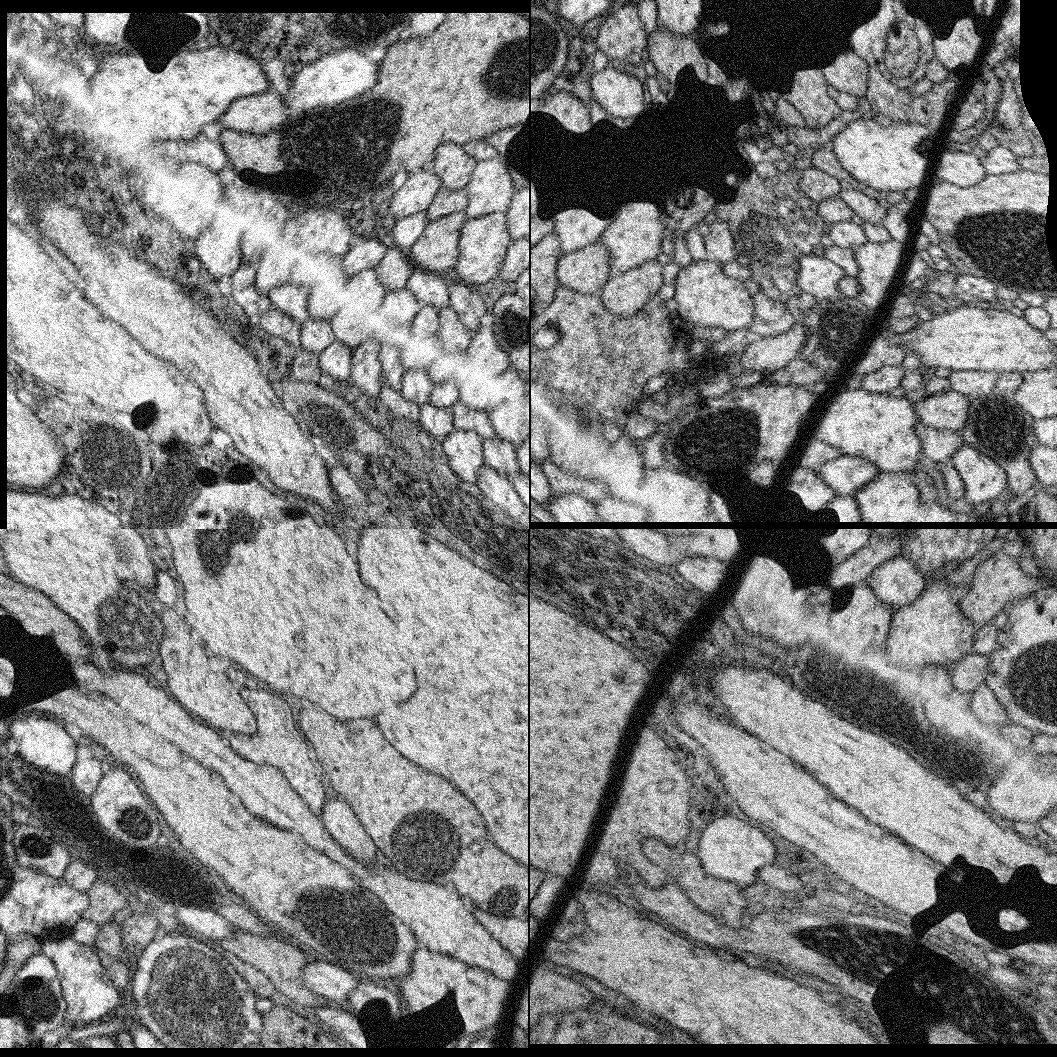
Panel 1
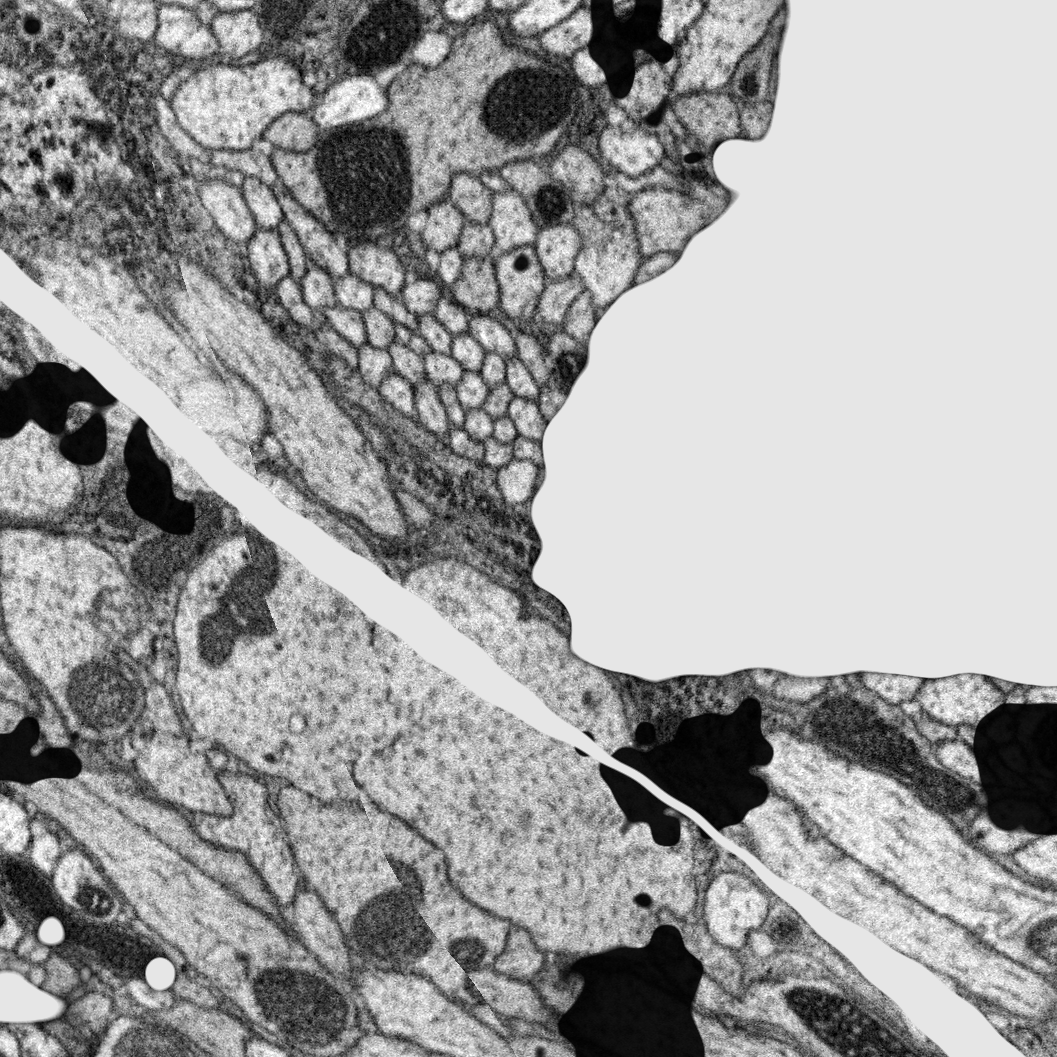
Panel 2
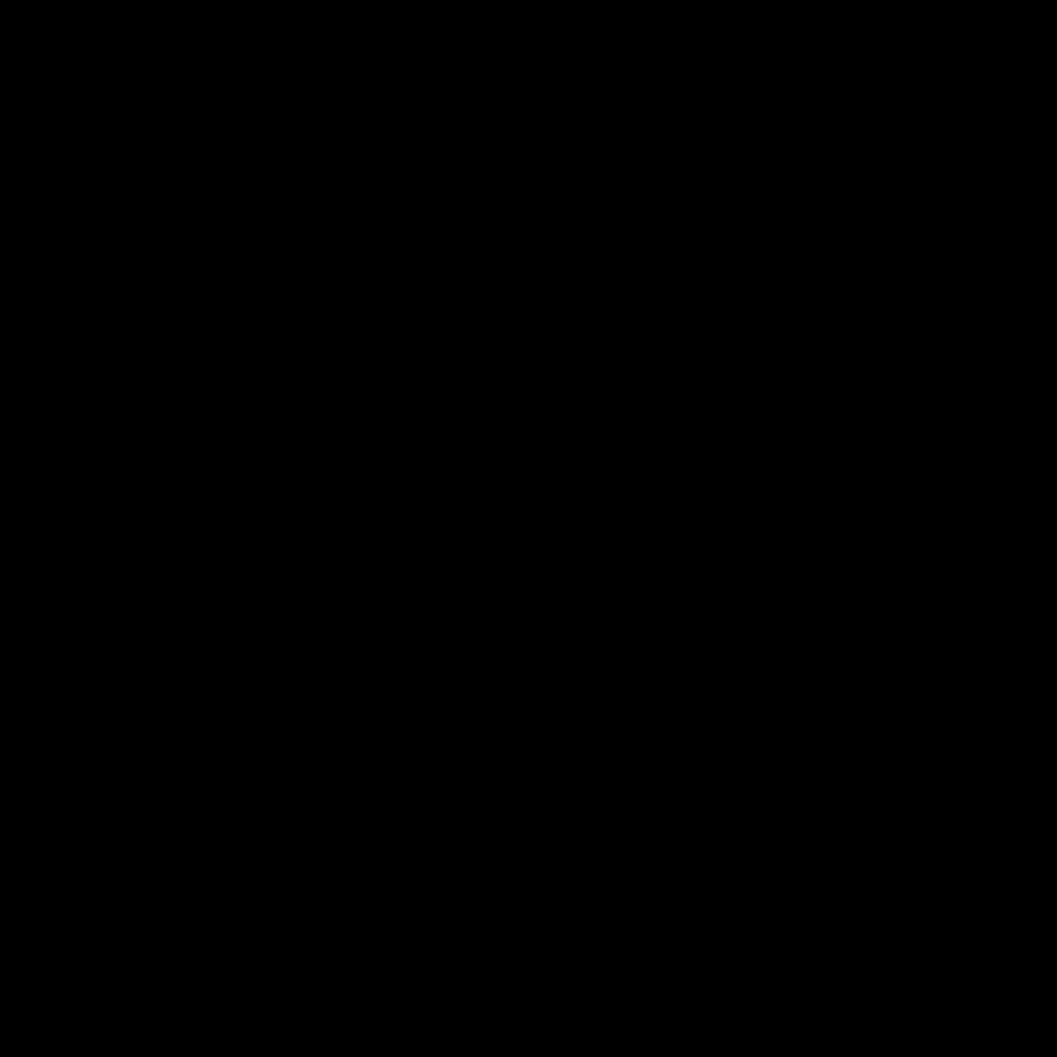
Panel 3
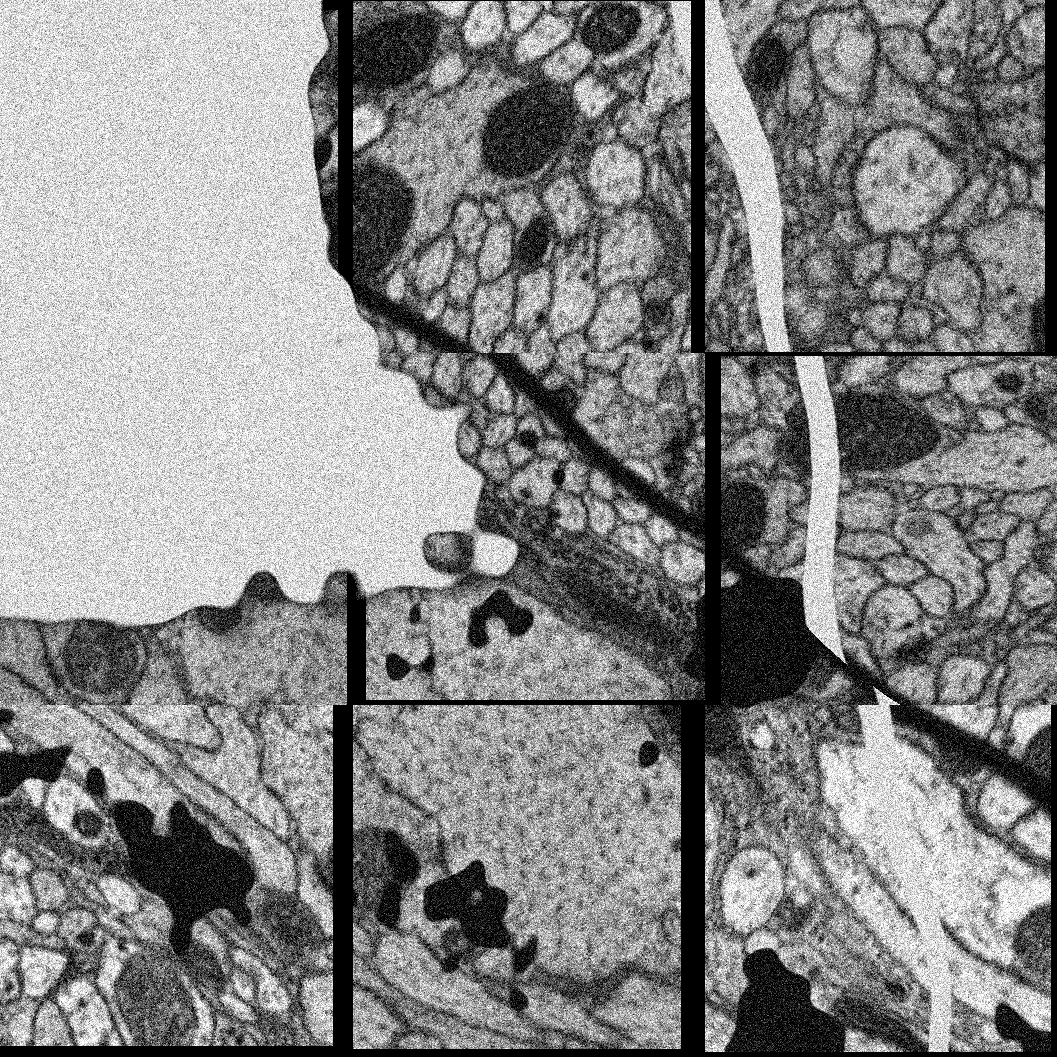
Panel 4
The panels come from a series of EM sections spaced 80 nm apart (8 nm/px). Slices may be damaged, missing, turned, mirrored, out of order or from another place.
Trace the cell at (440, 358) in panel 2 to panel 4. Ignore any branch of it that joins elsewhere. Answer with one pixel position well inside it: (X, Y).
(479, 372)

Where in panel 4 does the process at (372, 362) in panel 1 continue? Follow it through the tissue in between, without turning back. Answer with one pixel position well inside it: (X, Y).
(464, 437)

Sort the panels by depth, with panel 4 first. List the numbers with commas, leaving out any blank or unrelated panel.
4, 2, 1

